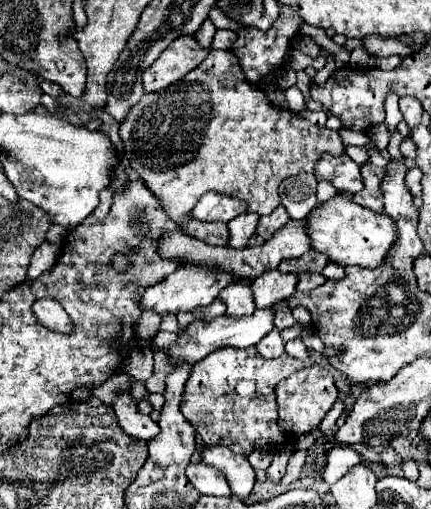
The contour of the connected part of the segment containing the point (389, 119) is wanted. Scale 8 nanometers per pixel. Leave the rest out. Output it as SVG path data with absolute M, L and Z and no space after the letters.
M390 95L388 101L386 101L386 129L388 133L396 133L398 131L398 123L402 121L402 113L398 109L398 97L396 95Z

